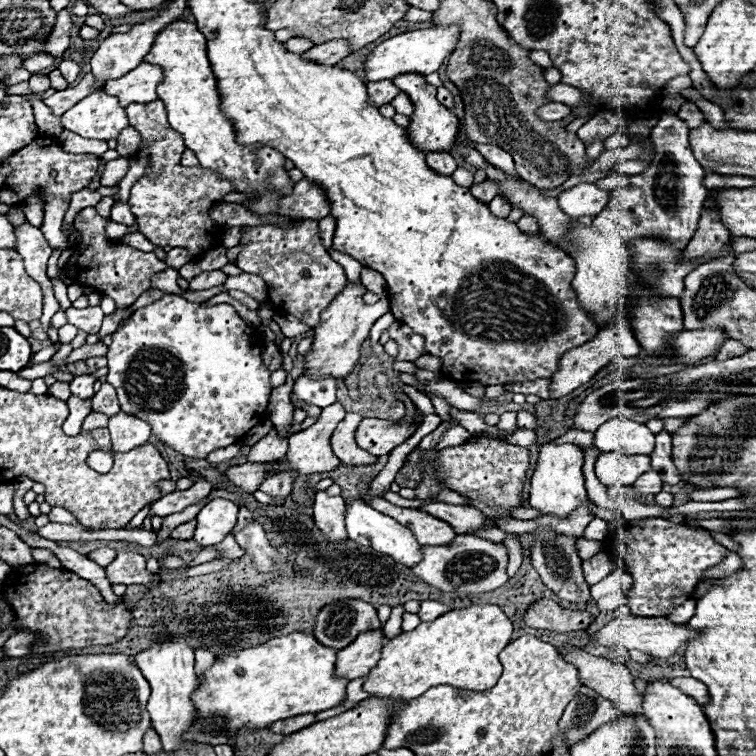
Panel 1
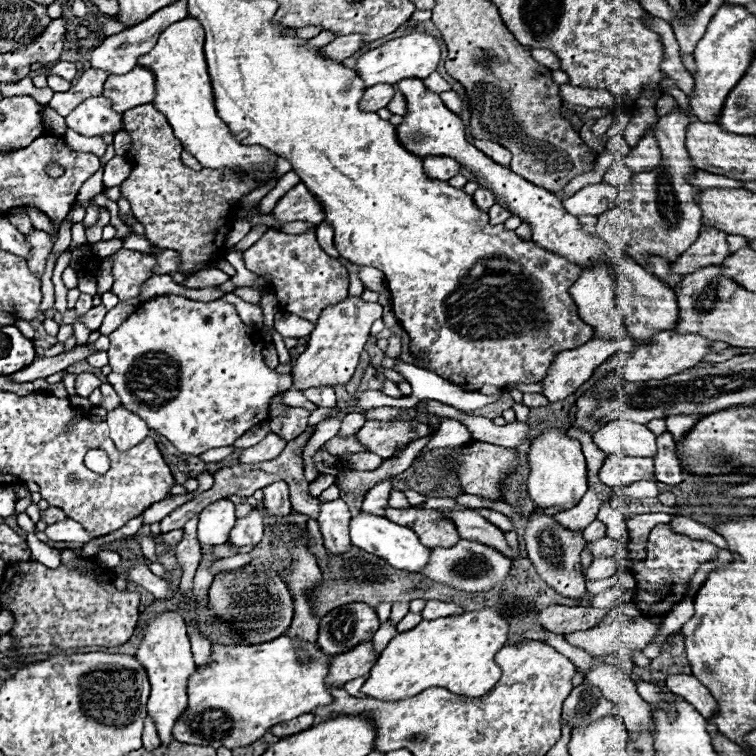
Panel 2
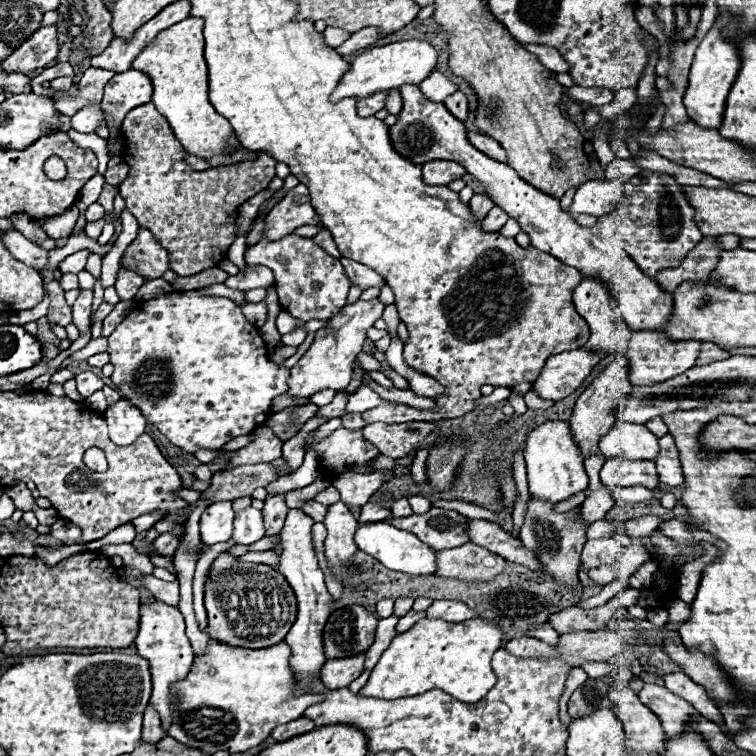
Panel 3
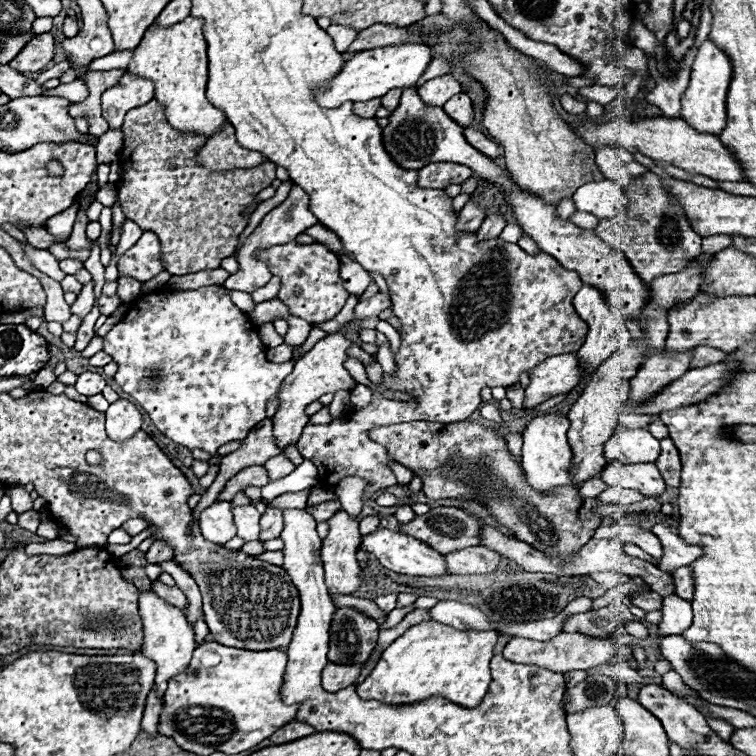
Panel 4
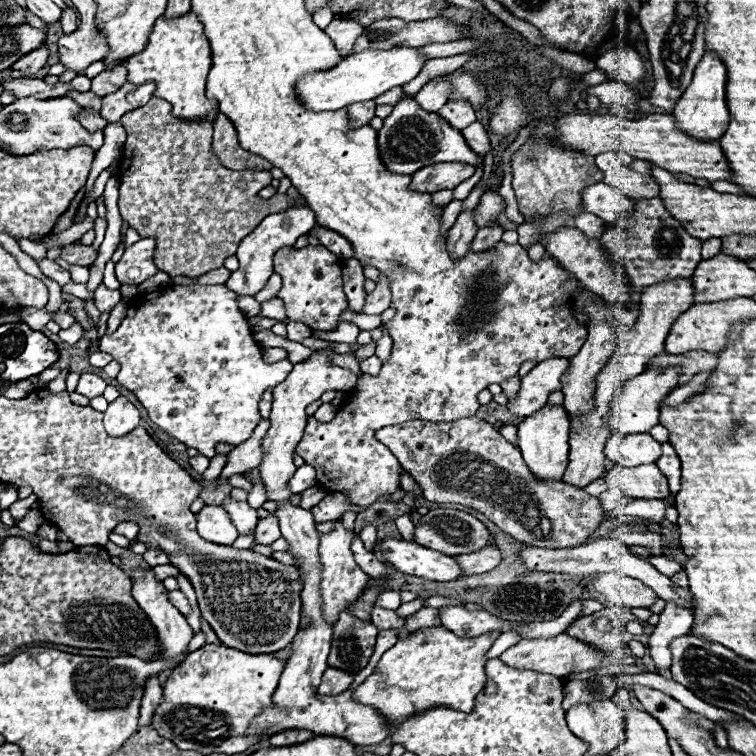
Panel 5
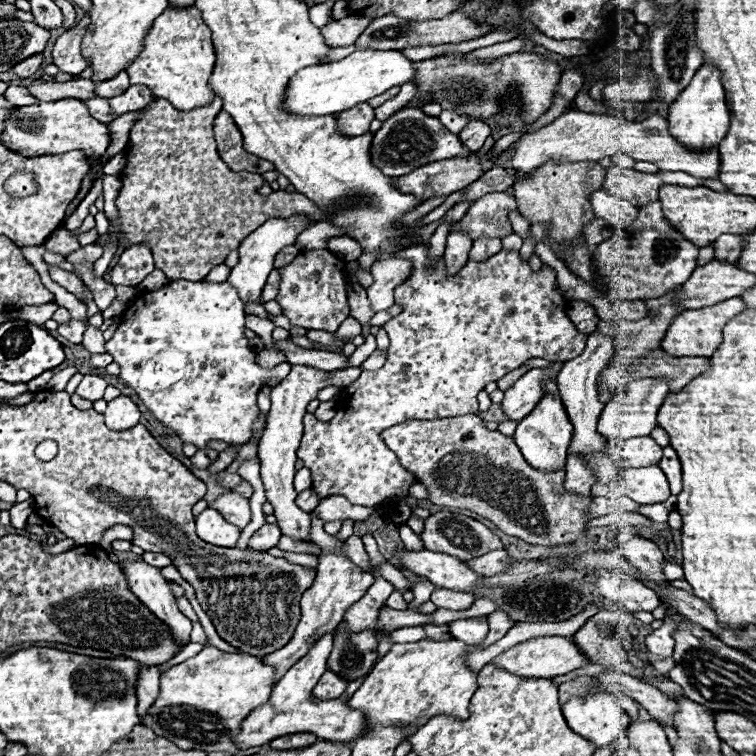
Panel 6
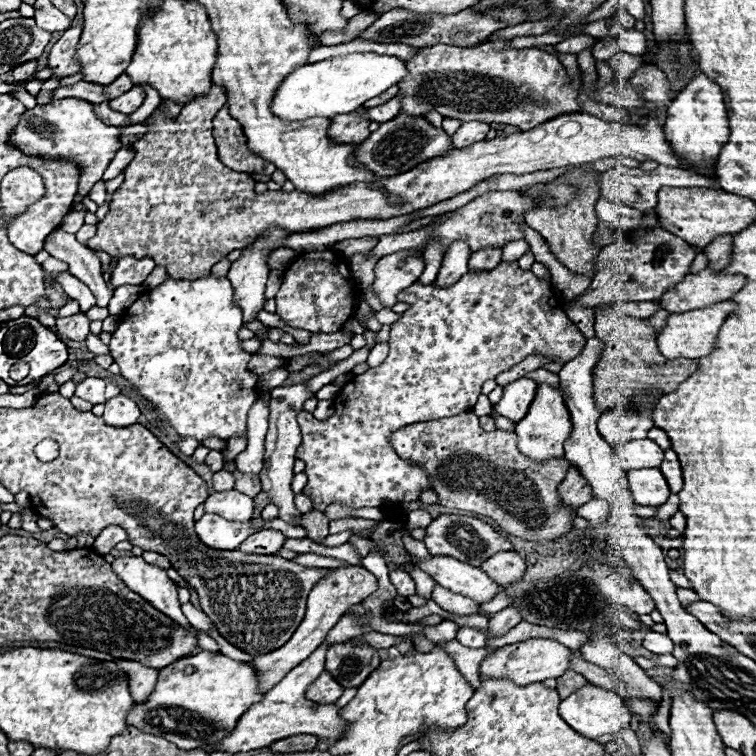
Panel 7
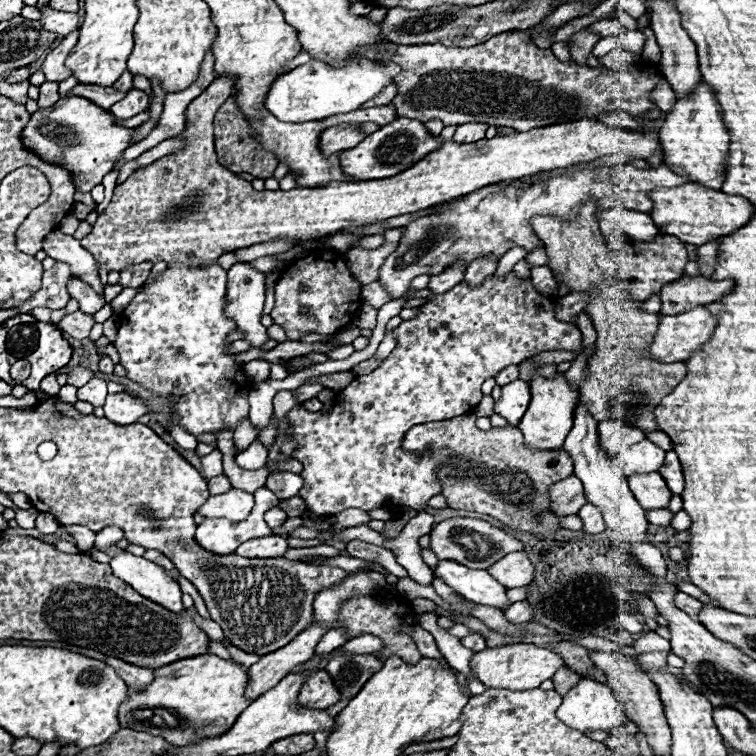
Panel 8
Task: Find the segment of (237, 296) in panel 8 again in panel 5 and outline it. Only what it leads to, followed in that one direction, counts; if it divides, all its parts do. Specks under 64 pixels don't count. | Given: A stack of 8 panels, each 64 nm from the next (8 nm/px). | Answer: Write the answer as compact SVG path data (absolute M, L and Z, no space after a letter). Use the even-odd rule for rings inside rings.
M290 206L290 208L286 208L286 212L276 212L276 214L266 216L258 224L258 228L254 228L254 232L248 234L240 242L238 252L236 252L238 260L240 260L240 268L236 272L232 272L226 286L242 296L254 296L256 292L260 292L266 286L268 278L272 276L272 256L274 256L276 248L292 246L298 240L298 236L308 234L314 226L316 226L316 216L306 206Z

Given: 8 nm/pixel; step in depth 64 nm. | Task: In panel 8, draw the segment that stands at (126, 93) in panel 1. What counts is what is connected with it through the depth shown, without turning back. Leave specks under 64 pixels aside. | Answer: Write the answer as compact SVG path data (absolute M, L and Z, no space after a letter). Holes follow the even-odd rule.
M132 88L122 100L118 100L116 104L112 104L110 112L116 116L116 118L132 118L140 112L144 112L148 108L148 96L142 92L142 90L136 90Z

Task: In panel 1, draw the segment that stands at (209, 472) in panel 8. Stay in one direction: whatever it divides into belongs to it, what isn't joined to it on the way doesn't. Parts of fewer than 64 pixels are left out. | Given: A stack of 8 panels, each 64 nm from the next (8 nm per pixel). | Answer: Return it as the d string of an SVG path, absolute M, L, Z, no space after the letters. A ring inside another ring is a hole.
M166 294L160 300L136 310L130 316L130 322L124 328L120 328L112 334L112 344L110 344L110 350L108 350L108 356L106 356L108 358L108 370L110 370L108 376L106 376L106 382L110 382L116 388L122 412L128 412L132 416L138 416L138 418L146 420L152 426L152 434L160 442L168 444L170 448L174 448L176 452L180 452L184 456L206 458L210 452L214 452L218 448L226 448L230 444L238 442L238 438L248 434L256 424L260 424L266 418L266 408L268 408L268 398L270 398L270 392L272 392L272 384L270 384L270 370L264 366L260 354L262 354L262 346L260 346L260 340L256 336L256 330L252 326L248 326L236 314L236 310L230 304L216 304L216 306L204 308L204 306L192 304L192 302L188 302L180 296Z

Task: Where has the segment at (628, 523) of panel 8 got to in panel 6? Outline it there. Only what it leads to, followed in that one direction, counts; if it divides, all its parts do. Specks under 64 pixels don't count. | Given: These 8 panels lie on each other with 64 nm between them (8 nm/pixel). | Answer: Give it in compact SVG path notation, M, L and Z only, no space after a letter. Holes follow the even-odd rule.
M594 330L588 336L584 352L580 356L564 362L562 372L558 374L558 390L562 396L564 408L570 416L570 422L574 426L574 436L572 436L568 452L586 456L586 460L590 462L590 466L594 468L594 472L598 476L598 484L612 484L612 482L616 482L616 478L620 474L620 470L614 466L614 462L610 460L610 456L606 452L606 440L596 432L596 422L598 422L598 416L604 408L604 404L598 400L596 378L600 376L600 372L604 370L604 366L612 358L612 354L614 354L614 340L606 334L602 334L600 330Z

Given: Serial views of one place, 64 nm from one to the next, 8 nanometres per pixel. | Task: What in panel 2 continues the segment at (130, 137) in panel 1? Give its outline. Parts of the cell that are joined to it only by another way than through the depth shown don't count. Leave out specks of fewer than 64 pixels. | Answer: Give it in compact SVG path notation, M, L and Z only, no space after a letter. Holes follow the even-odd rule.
M126 130L118 132L118 134L114 136L114 148L116 148L116 154L118 154L118 156L126 156L128 150L130 150L130 142L132 142L132 138L130 138L130 134L128 134Z

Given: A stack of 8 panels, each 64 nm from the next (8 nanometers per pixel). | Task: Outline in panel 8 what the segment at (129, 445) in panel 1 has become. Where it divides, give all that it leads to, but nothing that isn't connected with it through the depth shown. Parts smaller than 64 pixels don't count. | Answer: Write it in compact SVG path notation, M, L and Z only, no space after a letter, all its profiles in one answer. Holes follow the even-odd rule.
M122 392L122 394L110 394L106 398L104 412L110 422L126 426L126 424L134 424L142 414L146 414L150 410L146 408L146 404L140 398L134 398L130 394Z

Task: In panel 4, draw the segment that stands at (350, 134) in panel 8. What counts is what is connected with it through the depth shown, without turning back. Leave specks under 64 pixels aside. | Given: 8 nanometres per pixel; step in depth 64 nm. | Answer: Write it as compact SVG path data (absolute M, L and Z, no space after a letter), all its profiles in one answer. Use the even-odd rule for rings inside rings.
M374 98L374 100L368 100L368 102L362 102L362 104L354 104L354 114L360 116L360 118L374 118L376 110L380 108L380 98Z

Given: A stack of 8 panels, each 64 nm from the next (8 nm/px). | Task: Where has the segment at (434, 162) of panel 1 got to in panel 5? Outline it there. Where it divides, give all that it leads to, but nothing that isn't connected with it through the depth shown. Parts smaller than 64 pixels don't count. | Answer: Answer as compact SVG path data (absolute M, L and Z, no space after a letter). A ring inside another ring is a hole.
M464 162L450 164L430 164L412 174L410 188L418 192L438 192L446 188L456 188L460 182L468 180L476 172L474 166Z

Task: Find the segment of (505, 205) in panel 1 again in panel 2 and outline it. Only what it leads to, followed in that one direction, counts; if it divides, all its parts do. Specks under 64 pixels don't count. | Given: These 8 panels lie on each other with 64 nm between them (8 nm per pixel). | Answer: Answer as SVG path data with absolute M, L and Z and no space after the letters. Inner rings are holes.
M494 204L494 206L488 210L488 214L490 214L490 222L492 222L492 224L502 224L502 222L506 222L506 220L510 218L510 212L508 212L506 208L502 208L500 204Z

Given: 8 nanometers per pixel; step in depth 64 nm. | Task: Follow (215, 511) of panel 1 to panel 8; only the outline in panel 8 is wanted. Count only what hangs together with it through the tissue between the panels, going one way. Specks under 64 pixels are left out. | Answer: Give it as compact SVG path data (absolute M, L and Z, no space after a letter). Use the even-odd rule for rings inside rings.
M260 488L258 492L254 493L254 500L255 505L253 510L244 522L226 522L226 518L204 518L202 524L198 524L198 528L196 528L196 540L198 540L198 544L200 544L202 548L206 548L208 552L214 552L214 554L230 554L230 552L234 552L242 542L246 542L246 540L250 540L250 538L260 538L269 535L279 535L287 538L292 530L303 526L301 517L289 517L284 523L285 527L273 533L273 530L270 530L270 528L266 526L266 522L264 522L264 512L268 512L268 510L274 508L274 506L278 506L276 494L274 494L272 490L268 490L268 488Z

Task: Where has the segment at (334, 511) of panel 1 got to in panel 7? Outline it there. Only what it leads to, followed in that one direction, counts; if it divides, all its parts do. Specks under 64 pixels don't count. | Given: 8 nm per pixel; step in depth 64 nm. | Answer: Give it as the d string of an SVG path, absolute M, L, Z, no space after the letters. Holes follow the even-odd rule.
M312 510L302 516L302 526L308 532L308 538L314 542L322 542L328 536L328 520L322 516L322 512ZM362 566L328 568L328 574L318 584L314 584L314 588L310 590L310 594L306 598L308 606L306 606L304 620L298 626L298 630L294 632L294 636L288 640L288 644L284 644L282 648L278 648L274 652L254 658L254 666L260 672L260 688L264 692L270 690L274 684L278 684L278 680L282 680L282 676L286 676L286 672L290 672L290 668L294 668L302 660L306 660L306 656L310 656L310 652L314 652L314 648L318 648L324 642L324 638L336 626L336 622L342 618L342 614L350 606L354 606L354 604L362 602L366 596L370 596L376 588L378 588L376 576L370 574Z

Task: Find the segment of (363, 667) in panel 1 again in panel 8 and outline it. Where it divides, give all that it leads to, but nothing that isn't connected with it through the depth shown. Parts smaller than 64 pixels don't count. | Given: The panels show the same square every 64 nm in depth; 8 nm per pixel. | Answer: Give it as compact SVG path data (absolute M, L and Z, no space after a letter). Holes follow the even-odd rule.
M318 670L304 682L298 700L306 708L330 708L340 700L340 692L334 686L330 674L326 670Z

